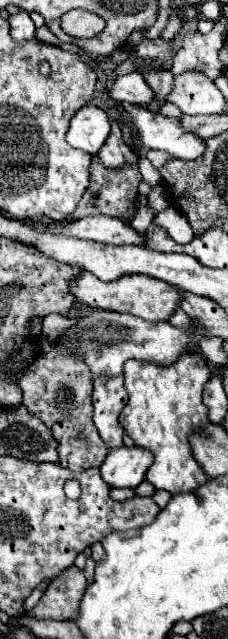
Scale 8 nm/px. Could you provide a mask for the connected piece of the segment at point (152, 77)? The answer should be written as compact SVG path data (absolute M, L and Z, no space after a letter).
M150 69L144 73L144 79L156 91L156 99L166 101L168 93L172 89L172 83L174 83L174 75L164 69Z

